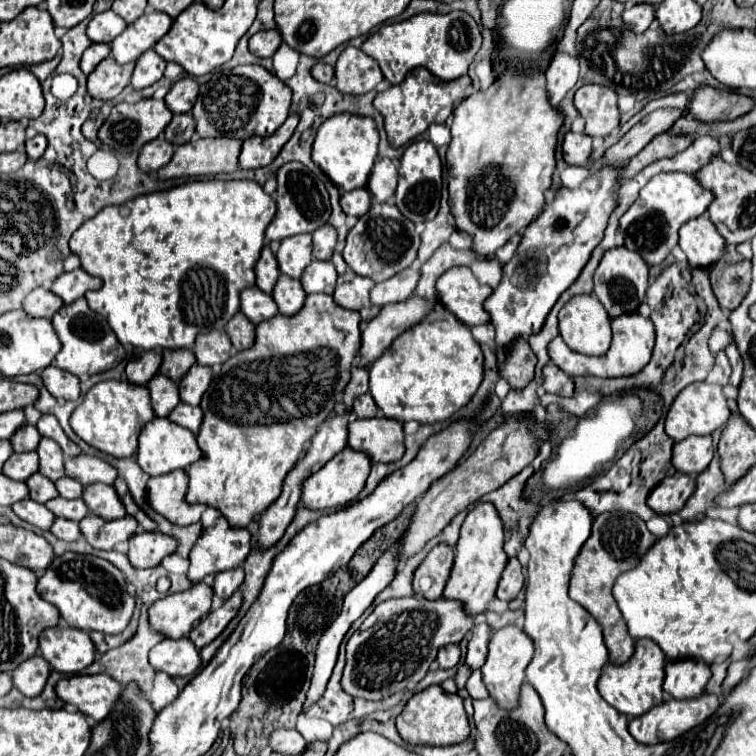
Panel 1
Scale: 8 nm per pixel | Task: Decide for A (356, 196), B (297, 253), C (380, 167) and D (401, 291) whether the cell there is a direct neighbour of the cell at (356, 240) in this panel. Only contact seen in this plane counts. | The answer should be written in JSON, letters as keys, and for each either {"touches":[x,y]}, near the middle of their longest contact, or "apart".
{"A":{"touches":[368,211]},"B":"apart","C":{"touches":[382,202]},"D":{"touches":[394,275]}}

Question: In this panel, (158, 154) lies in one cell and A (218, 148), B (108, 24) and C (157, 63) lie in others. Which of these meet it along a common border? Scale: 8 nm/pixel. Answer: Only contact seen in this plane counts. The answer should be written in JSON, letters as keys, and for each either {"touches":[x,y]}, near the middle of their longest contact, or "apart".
{"A":{"touches":[169,161]},"B":"apart","C":"apart"}

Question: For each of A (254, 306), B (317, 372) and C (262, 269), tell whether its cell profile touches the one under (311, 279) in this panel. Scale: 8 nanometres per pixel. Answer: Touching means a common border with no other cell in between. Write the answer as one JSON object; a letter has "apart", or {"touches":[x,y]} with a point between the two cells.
{"A":"apart","B":{"touches":[319,292]},"C":"apart"}

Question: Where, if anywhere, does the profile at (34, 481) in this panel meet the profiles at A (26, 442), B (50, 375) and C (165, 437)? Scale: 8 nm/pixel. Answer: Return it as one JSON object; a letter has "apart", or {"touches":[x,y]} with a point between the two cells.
{"A":"apart","B":"apart","C":"apart"}

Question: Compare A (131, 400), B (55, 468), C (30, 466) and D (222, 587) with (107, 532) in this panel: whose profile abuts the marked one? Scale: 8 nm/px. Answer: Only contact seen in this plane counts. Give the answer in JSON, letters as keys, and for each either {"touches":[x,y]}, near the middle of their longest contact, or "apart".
{"A":"apart","B":"apart","C":"apart","D":"apart"}

